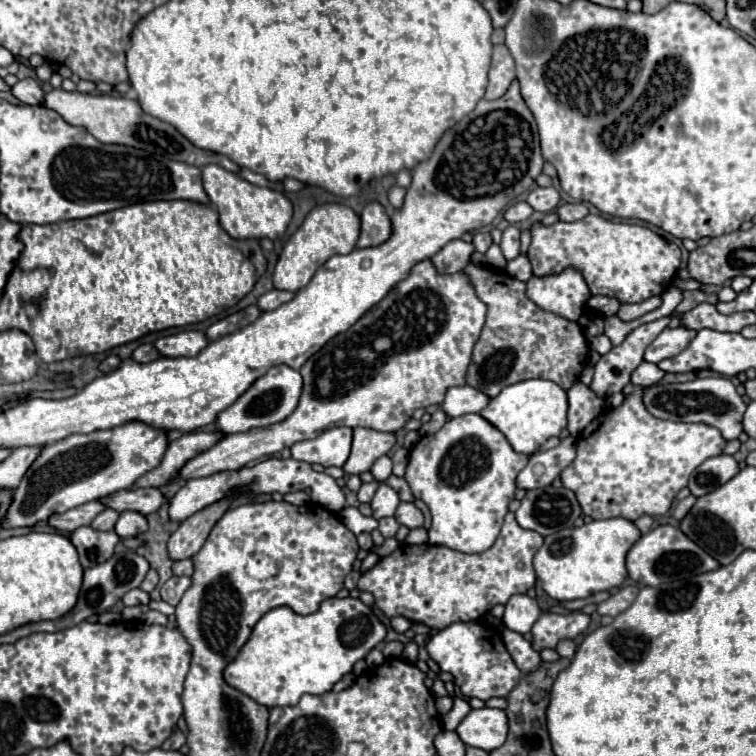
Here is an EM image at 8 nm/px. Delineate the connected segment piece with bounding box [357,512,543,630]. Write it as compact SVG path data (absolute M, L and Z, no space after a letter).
M507 512L501 534L489 550L485 550L481 554L465 554L465 552L457 552L457 550L451 550L445 546L431 546L431 544L409 546L409 544L403 544L395 552L391 552L389 556L381 558L371 570L363 572L357 588L371 592L377 608L387 618L403 616L409 622L419 622L419 624L425 624L433 630L441 630L453 622L479 620L493 606L505 604L513 594L525 594L535 584L535 570L533 570L531 560L533 560L535 552L541 548L541 544L543 544L541 534L521 528L515 520L515 514Z

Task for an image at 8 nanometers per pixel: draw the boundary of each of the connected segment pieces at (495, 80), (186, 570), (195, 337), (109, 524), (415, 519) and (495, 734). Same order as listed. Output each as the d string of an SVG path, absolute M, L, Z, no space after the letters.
M497 44L493 48L493 62L489 70L489 86L485 98L487 100L501 98L513 78L515 78L515 60L505 44Z
M175 560L173 562L173 574L175 576L191 576L193 574L193 562L191 560Z
M181 330L179 334L163 336L155 342L155 348L161 356L177 358L177 356L193 356L199 354L209 344L207 336L199 330Z
M105 508L105 510L91 522L91 528L95 528L95 530L113 530L117 518L119 518L119 512L115 512L113 508Z
M401 502L399 508L397 508L397 514L395 514L397 522L407 526L407 528L419 528L423 526L423 512L411 504L411 502Z
M499 708L471 710L457 726L457 734L467 746L483 748L487 752L499 748L507 740L507 730L507 714Z

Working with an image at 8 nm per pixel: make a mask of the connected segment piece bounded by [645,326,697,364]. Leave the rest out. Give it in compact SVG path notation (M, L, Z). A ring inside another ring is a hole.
M677 326L677 328L665 328L653 344L645 352L645 360L659 364L661 360L677 356L681 350L689 346L689 342L697 336L697 330L691 330L687 326Z

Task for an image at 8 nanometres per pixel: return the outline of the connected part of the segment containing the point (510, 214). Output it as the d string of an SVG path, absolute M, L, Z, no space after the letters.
M521 200L521 202L515 202L513 206L507 208L505 220L511 222L511 224L515 224L515 222L521 222L521 220L527 220L531 214L533 214L533 208L527 202Z

